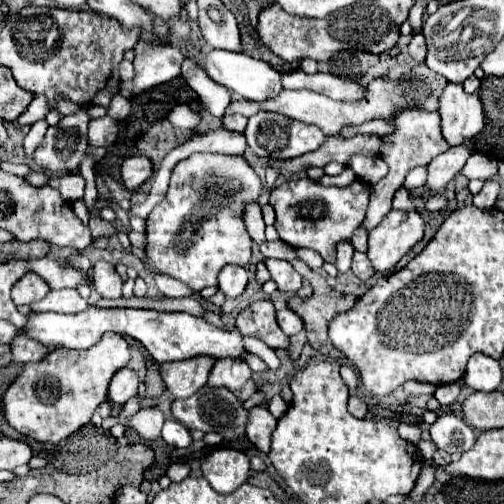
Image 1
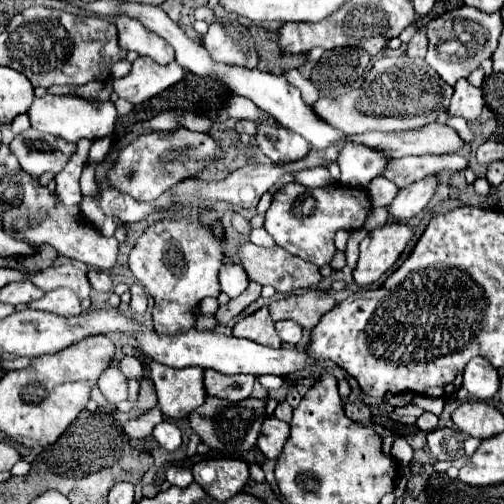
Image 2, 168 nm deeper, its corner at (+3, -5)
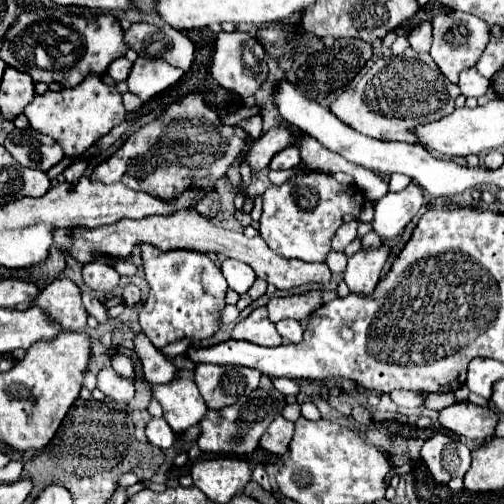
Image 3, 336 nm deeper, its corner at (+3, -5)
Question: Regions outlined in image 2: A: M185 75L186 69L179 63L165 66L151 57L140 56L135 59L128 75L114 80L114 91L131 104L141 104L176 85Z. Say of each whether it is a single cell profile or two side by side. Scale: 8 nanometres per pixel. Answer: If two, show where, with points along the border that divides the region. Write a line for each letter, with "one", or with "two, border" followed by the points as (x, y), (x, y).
A: one

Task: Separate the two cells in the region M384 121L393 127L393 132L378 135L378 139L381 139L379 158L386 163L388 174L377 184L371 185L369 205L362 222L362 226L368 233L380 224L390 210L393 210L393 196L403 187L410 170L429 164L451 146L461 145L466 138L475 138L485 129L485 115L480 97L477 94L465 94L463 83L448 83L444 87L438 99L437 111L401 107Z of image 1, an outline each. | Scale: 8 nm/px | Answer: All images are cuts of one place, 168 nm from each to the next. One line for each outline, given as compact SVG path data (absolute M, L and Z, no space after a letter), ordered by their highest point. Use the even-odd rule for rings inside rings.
M448 83L438 99L441 134L451 146L475 138L485 129L485 115L479 95L465 94L463 83Z
M401 107L384 121L393 127L393 132L378 135L378 139L381 139L379 158L386 163L388 174L379 180L377 184L371 185L369 205L362 222L362 226L368 233L380 224L390 210L393 210L393 196L397 190L403 187L406 175L410 173L410 170L429 164L436 156L450 148L450 145L442 137L441 119L437 111L417 107Z

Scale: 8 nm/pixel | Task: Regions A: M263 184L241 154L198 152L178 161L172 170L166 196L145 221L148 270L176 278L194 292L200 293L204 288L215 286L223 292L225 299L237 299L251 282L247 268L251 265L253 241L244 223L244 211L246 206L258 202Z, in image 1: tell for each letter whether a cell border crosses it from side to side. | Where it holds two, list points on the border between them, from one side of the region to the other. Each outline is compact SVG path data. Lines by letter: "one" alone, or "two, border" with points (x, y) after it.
A: two, border (247, 267), (226, 264), (218, 272), (217, 286)

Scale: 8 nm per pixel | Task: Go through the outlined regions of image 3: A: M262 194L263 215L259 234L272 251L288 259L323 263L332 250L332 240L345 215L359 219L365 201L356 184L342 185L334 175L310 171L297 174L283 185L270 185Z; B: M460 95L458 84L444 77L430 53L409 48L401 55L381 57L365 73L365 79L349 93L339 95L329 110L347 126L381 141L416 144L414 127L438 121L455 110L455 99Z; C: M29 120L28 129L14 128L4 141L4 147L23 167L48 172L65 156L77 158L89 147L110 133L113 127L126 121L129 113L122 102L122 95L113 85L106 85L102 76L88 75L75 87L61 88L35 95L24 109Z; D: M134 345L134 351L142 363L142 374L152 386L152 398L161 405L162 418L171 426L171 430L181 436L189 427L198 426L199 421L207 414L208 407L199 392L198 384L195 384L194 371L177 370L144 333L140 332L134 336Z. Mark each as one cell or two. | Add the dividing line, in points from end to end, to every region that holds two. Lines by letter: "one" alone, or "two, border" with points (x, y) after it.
A: one
B: one
C: two, border (30, 127), (50, 136), (66, 154)
D: two, border (178, 370), (176, 376), (171, 381), (152, 386)

